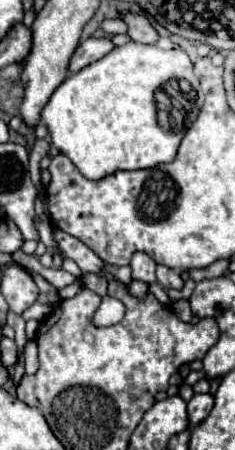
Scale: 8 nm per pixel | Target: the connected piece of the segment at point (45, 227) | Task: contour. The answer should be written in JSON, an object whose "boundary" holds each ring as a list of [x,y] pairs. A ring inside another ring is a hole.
{"boundary":[[[34,219],[34,227],[40,235],[40,239],[44,241],[44,245],[48,247],[48,251],[54,251],[56,249],[56,243],[52,239],[52,225],[48,221],[40,221],[40,219]]]}

